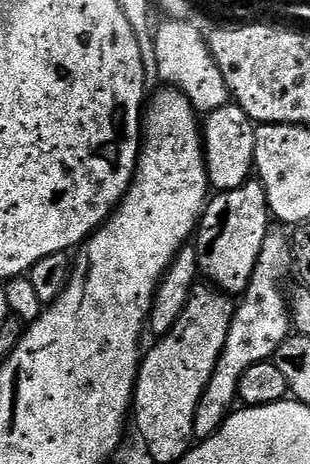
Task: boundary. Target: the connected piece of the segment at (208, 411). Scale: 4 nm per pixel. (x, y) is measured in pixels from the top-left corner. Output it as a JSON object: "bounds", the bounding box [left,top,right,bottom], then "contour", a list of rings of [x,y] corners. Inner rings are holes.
{"bounds":[195,233,292,440],"contour":[[[267,233],[264,237],[252,281],[237,300],[232,325],[228,329],[228,341],[224,341],[224,349],[212,373],[212,381],[208,381],[196,409],[195,440],[210,439],[221,429],[222,422],[235,410],[240,377],[244,377],[245,371],[252,369],[252,365],[273,360],[280,345],[284,345],[284,341],[292,334],[288,295],[287,292],[282,292],[282,282],[285,281],[286,274],[291,274],[292,271],[290,241],[285,234],[274,234]]]}

